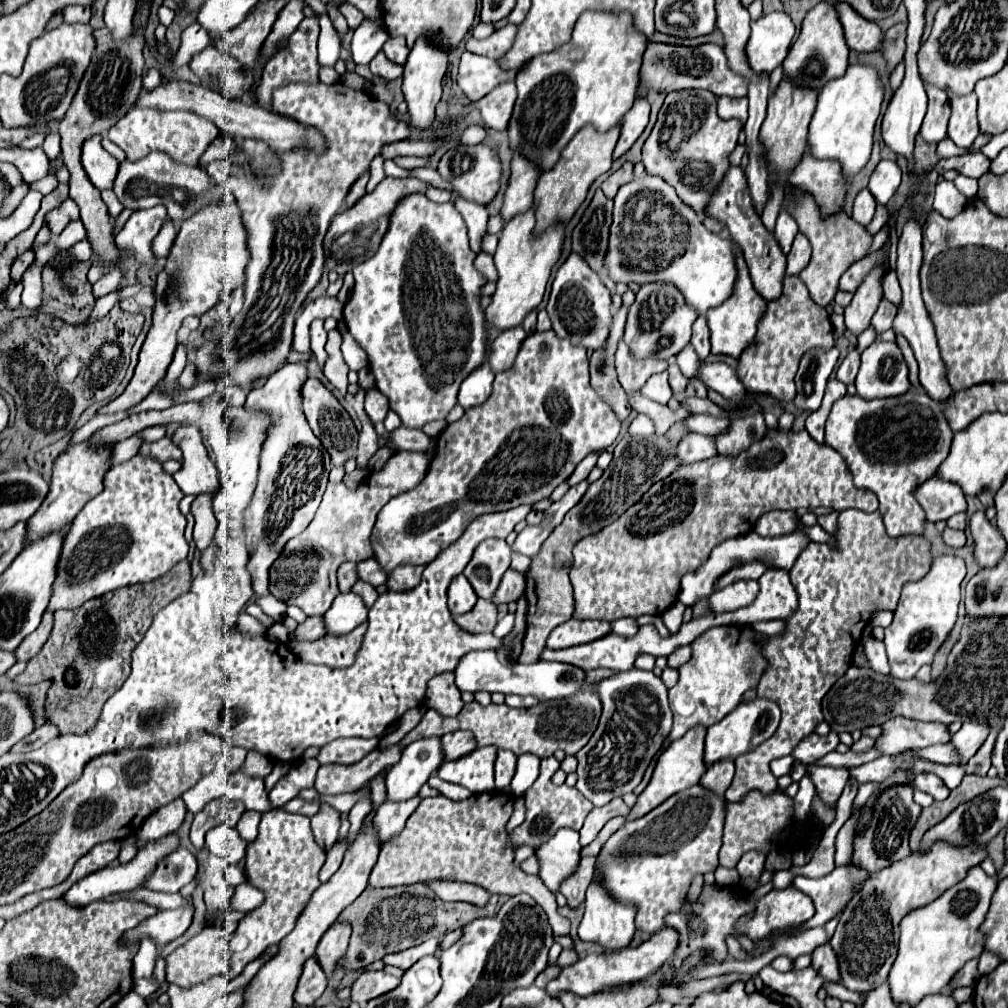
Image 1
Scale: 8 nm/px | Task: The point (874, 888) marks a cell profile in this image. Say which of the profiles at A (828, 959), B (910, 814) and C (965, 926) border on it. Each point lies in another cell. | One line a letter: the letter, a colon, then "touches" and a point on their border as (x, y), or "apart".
A: touches (837, 961)
B: touches (891, 863)
C: touches (921, 907)

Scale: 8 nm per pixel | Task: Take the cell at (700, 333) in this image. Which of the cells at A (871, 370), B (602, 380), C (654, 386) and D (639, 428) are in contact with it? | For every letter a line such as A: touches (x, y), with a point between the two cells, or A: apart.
A: apart
B: apart
C: apart
D: apart

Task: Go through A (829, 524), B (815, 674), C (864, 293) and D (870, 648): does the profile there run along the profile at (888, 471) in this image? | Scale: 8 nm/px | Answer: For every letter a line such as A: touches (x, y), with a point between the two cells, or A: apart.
A: apart
B: touches (892, 536)
C: apart
D: apart

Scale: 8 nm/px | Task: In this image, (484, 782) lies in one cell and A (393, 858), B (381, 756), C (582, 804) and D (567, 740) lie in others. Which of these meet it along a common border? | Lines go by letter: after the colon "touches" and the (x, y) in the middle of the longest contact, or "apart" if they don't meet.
A: touches (483, 792)
B: apart
C: apart
D: touches (488, 745)

